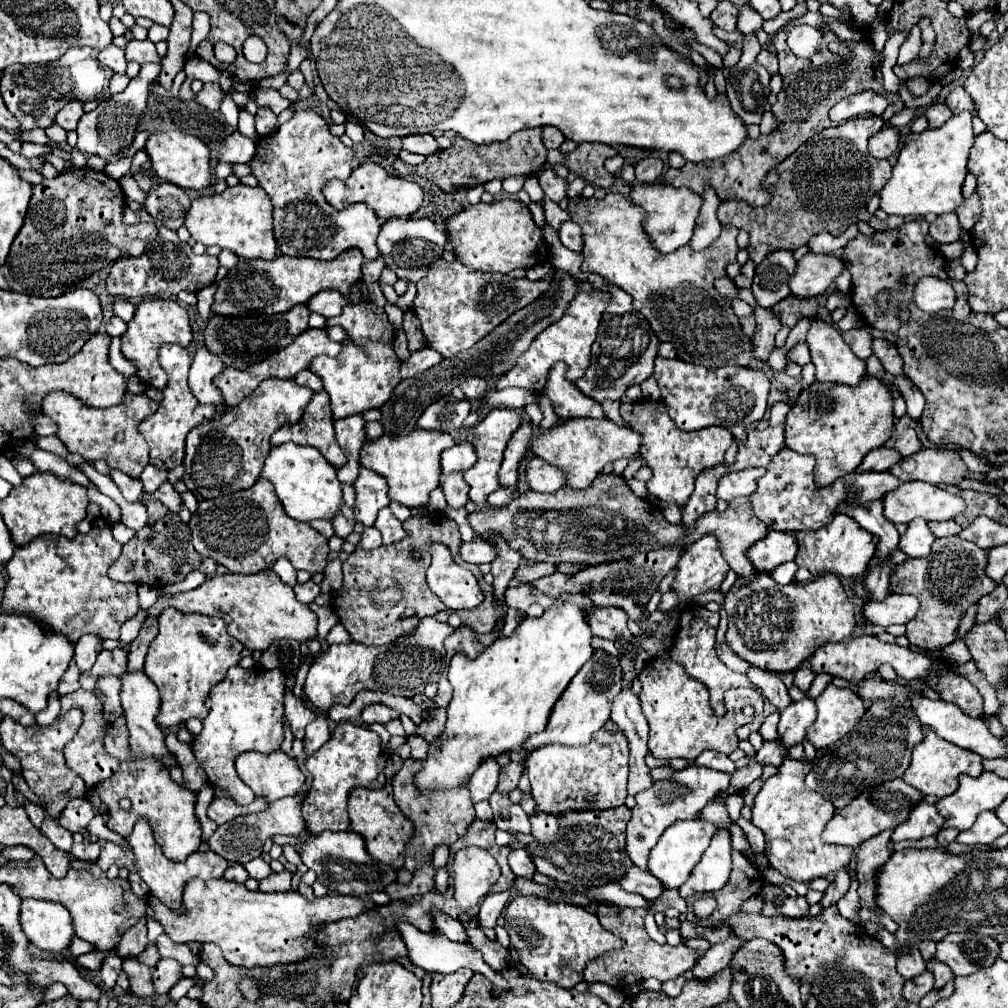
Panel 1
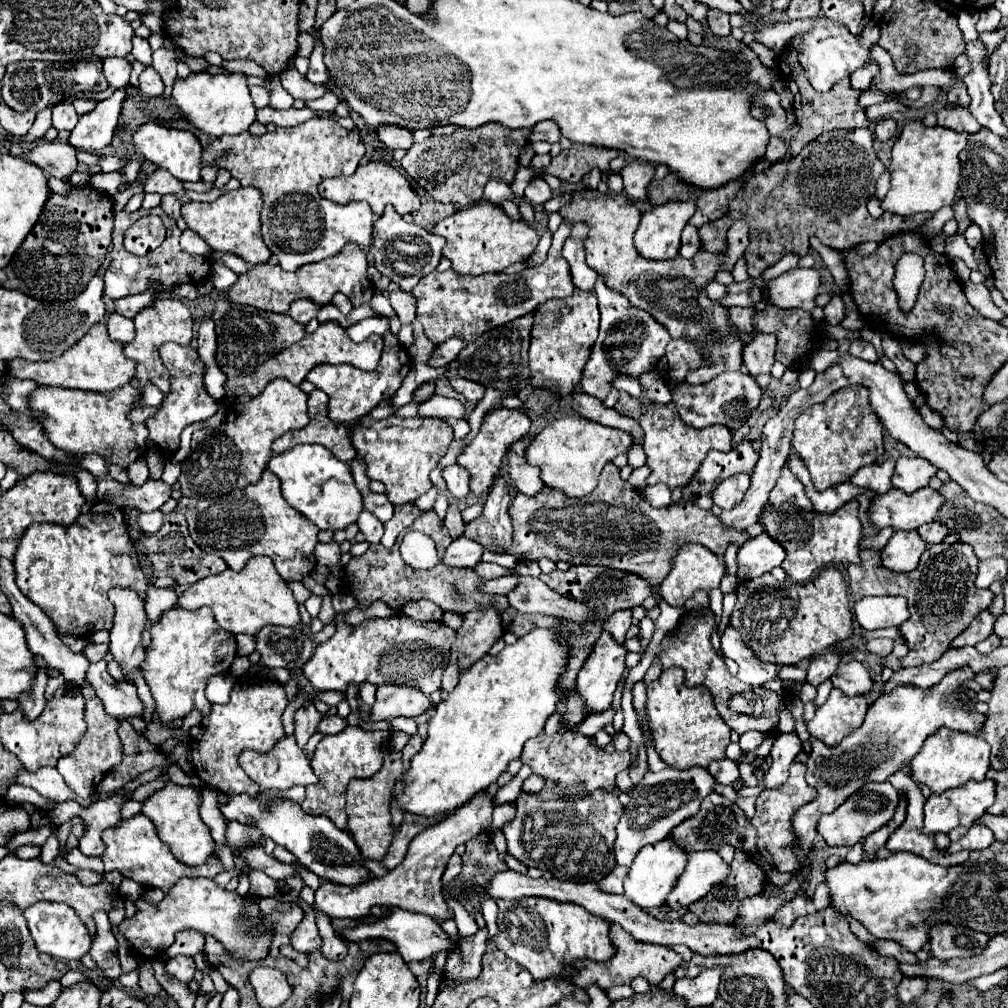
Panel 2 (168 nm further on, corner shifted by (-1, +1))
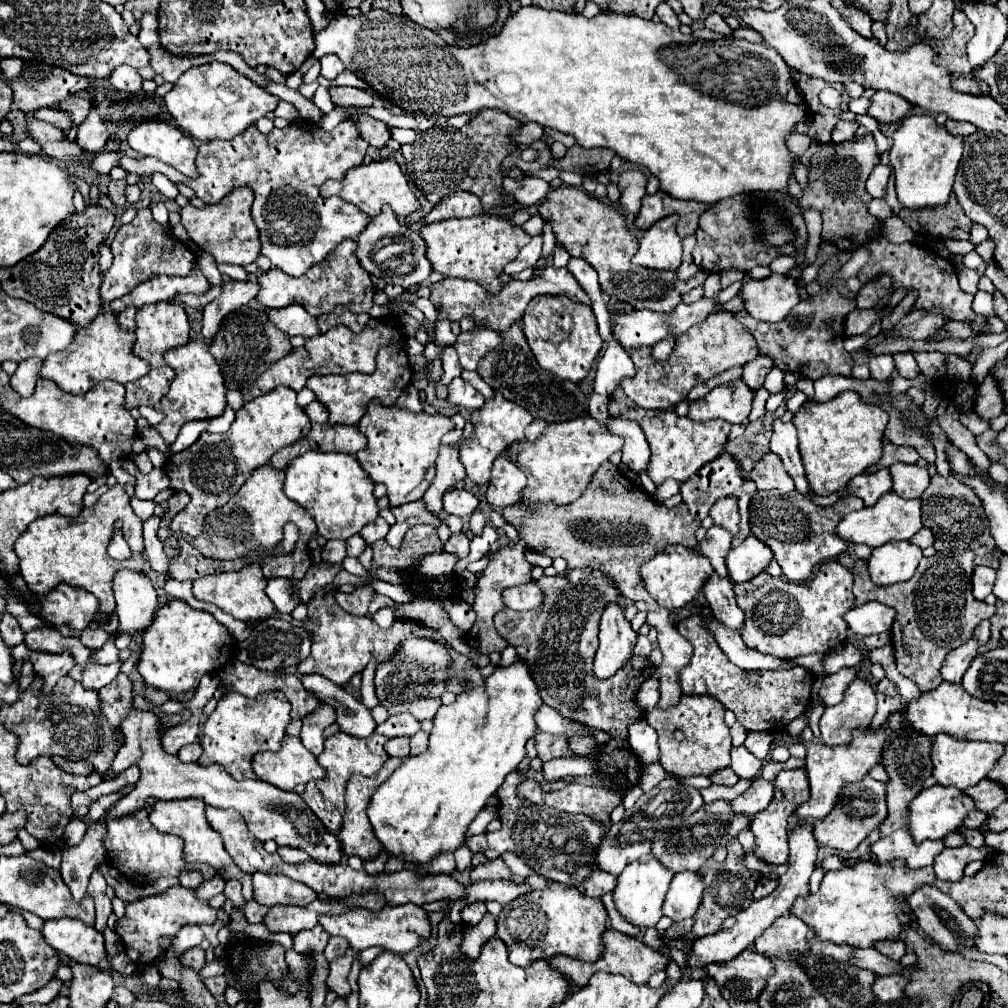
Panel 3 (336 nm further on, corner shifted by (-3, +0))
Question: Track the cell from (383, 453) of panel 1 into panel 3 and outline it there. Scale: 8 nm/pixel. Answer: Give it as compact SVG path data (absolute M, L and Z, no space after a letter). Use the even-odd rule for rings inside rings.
M370 401L358 429L368 439L368 445L356 453L358 463L374 479L374 483L386 485L390 505L404 505L422 499L424 491L432 483L440 439L454 429L454 423L450 417L430 415L426 411L414 413L396 405L386 407L380 405L380 401Z

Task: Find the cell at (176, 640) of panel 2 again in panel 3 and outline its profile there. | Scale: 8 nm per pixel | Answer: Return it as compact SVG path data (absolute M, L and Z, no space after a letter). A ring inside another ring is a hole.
M172 599L156 611L152 625L142 633L142 653L136 669L148 685L170 693L184 693L194 689L202 675L214 673L228 663L234 657L234 645L234 637L210 613Z

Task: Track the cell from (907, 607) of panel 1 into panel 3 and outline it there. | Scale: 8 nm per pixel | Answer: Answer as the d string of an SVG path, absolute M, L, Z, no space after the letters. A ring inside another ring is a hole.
M872 601L872 603L866 603L862 607L854 607L852 611L848 611L844 615L844 621L848 623L848 627L860 635L860 637L868 637L868 635L874 635L874 633L884 633L884 631L890 631L892 623L894 623L894 615L890 607L878 603L878 601Z

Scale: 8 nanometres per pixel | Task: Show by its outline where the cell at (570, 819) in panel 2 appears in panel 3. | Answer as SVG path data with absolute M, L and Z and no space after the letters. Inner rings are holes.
M520 769L512 771L496 793L500 801L498 819L502 821L502 829L496 833L486 833L488 849L484 851L484 857L500 857L504 851L512 851L522 857L538 875L562 885L580 885L594 871L594 851L608 827L594 823L586 815L570 815L548 805L522 801L516 795L516 787L524 775L526 773Z

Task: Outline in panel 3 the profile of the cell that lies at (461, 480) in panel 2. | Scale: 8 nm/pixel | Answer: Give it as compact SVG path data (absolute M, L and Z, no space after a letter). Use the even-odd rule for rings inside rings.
M448 491L448 493L444 493L442 503L444 503L444 511L448 515L456 515L456 517L464 519L476 511L480 501L470 491Z

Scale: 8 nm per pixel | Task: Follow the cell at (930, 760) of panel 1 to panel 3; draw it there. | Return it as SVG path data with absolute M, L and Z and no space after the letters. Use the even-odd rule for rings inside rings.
M938 733L934 737L932 745L932 763L934 763L934 777L940 785L948 787L954 785L960 791L976 785L978 781L986 779L988 773L994 769L998 759L1004 753L1004 745L1000 743L986 743L986 741L964 741L964 739L954 739L944 733Z

